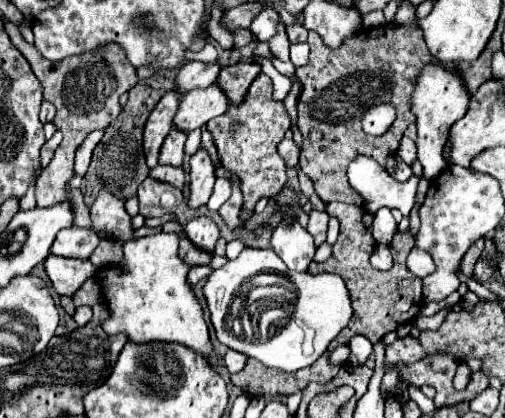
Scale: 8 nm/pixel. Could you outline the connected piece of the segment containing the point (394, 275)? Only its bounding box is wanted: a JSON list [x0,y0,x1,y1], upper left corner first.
[309,203,421,355]

